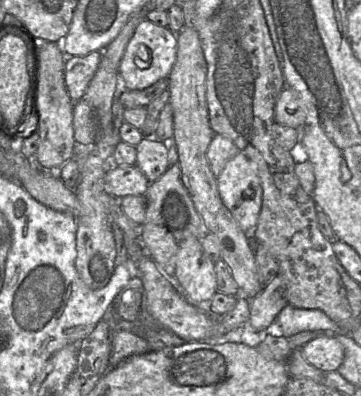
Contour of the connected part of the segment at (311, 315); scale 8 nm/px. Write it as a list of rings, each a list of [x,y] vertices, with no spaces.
[[[292,305],[284,307],[276,318],[276,327],[286,338],[303,331],[343,332],[341,327],[323,311],[317,309],[300,309]]]

